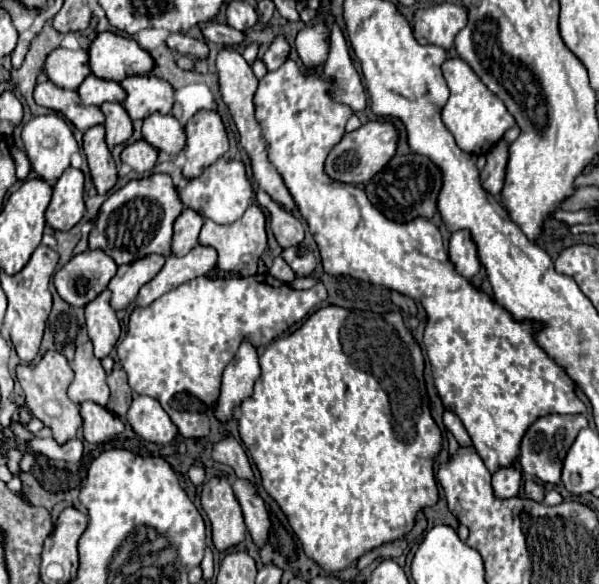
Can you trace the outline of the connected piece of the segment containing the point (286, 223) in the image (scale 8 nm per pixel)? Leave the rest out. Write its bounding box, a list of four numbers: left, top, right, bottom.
[261,199,305,249]

